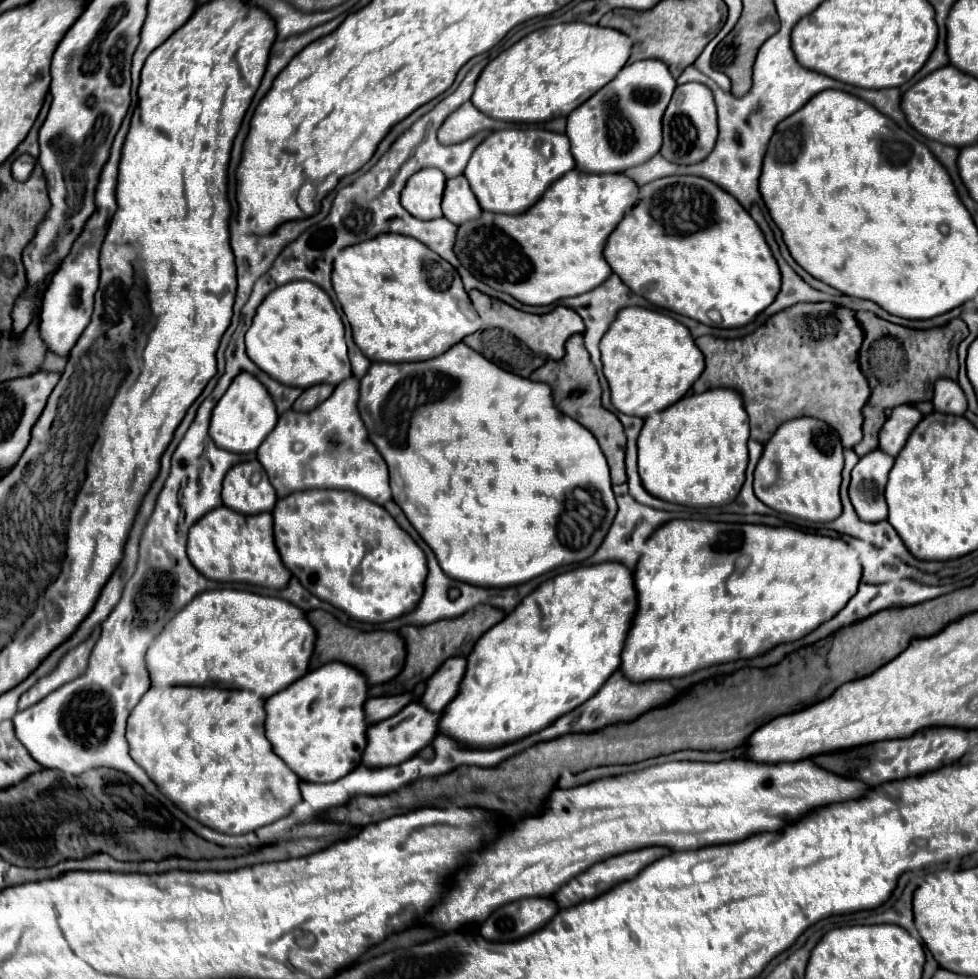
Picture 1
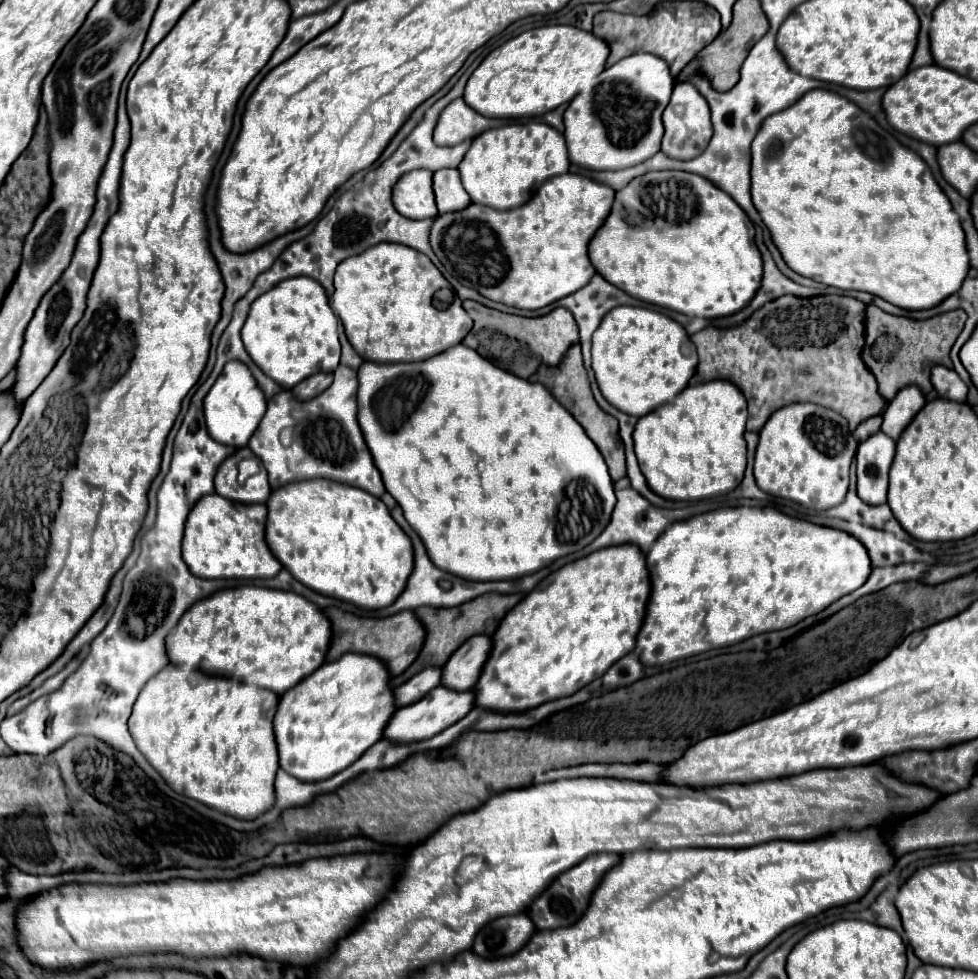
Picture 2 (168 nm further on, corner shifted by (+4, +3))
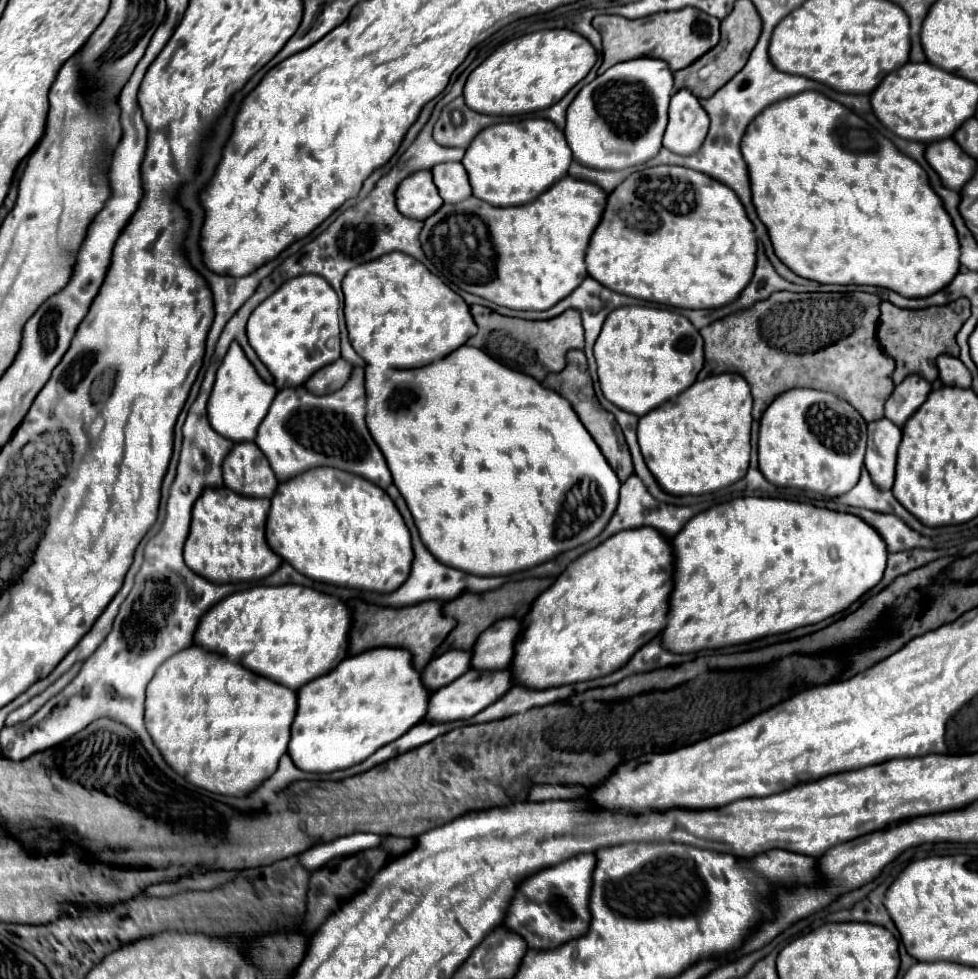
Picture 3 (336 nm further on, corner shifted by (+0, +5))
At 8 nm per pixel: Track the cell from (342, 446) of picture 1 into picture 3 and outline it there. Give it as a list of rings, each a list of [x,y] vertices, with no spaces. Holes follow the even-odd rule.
[[[354,367],[346,387],[330,395],[314,395],[304,385],[280,389],[262,427],[258,427],[254,443],[270,461],[278,481],[288,481],[298,473],[326,465],[360,475],[386,489],[392,483],[392,475],[382,451],[366,429],[364,411],[364,369]]]

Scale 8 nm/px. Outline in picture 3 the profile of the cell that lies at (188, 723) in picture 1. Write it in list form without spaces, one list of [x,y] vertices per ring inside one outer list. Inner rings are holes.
[[[186,647],[178,653],[174,653],[170,659],[166,659],[156,675],[152,677],[150,685],[148,685],[148,691],[146,691],[146,729],[150,731],[152,739],[154,739],[154,745],[160,749],[162,757],[166,759],[166,763],[176,771],[180,773],[184,779],[188,779],[190,783],[202,787],[202,789],[208,789],[212,793],[220,793],[220,795],[230,795],[230,797],[244,797],[248,793],[252,793],[262,781],[266,781],[278,767],[278,759],[286,753],[288,749],[288,741],[290,741],[290,725],[294,721],[294,715],[296,715],[296,693],[290,691],[288,687],[282,687],[280,683],[274,683],[270,679],[262,679],[262,675],[254,675],[250,671],[246,671],[246,667],[242,667],[240,663],[234,663],[230,659],[224,659],[224,655],[218,655],[218,653],[210,653],[202,647]]]

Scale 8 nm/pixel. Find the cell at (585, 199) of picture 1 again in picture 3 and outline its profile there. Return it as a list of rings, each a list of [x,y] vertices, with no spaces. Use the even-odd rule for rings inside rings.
[[[564,177],[536,201],[520,207],[494,207],[476,197],[468,197],[454,205],[444,203],[434,215],[424,219],[420,231],[422,251],[444,279],[466,293],[516,311],[544,311],[570,295],[570,291],[588,277],[584,255],[590,235],[600,223],[606,197],[608,195],[594,183]]]

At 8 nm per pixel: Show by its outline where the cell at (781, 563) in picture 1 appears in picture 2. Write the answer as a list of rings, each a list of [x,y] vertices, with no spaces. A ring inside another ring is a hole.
[[[726,507],[726,509],[716,509],[710,513],[702,513],[684,521],[676,521],[670,525],[670,529],[666,529],[666,533],[662,533],[662,537],[658,537],[658,541],[654,541],[654,545],[650,547],[650,551],[646,553],[646,565],[650,571],[650,599],[646,605],[646,617],[644,617],[644,625],[636,637],[636,647],[634,653],[638,653],[638,659],[644,665],[656,667],[656,665],[664,665],[664,663],[672,663],[678,659],[686,659],[710,649],[720,649],[720,647],[728,647],[728,645],[736,645],[744,639],[750,639],[754,635],[760,633],[768,633],[768,631],[780,631],[780,629],[788,629],[796,623],[800,623],[802,619],[816,615],[820,611],[824,611],[828,605],[832,605],[834,601],[838,601],[840,597],[844,597],[846,593],[852,593],[854,589],[858,589],[860,585],[864,585],[866,577],[870,575],[870,559],[866,549],[860,545],[858,539],[854,539],[852,535],[846,535],[844,531],[838,529],[830,529],[830,527],[820,527],[820,525],[812,525],[808,521],[800,521],[800,519],[792,519],[772,507]]]

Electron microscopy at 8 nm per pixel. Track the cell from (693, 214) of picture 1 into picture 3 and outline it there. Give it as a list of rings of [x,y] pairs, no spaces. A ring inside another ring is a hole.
[[[674,165],[646,167],[646,169],[632,173],[608,195],[606,209],[602,213],[598,227],[592,233],[584,261],[586,261],[588,275],[592,279],[596,279],[604,287],[610,287],[612,291],[618,291],[622,295],[630,295],[636,299],[662,303],[662,305],[670,305],[670,307],[682,307],[682,309],[714,309],[714,307],[722,307],[722,305],[734,301],[734,297],[740,295],[740,291],[746,287],[746,283],[750,283],[754,265],[756,265],[756,235],[754,235],[754,225],[746,217],[746,211],[744,211],[742,203],[738,201],[736,193],[730,187],[726,187],[724,183],[718,183],[716,179],[712,179],[700,171],[688,169],[688,167],[674,167]]]

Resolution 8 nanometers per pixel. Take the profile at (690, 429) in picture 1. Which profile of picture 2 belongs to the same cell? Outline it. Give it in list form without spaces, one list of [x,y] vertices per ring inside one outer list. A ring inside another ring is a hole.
[[[730,381],[686,387],[672,403],[640,417],[634,429],[638,465],[654,493],[676,501],[708,499],[736,489],[746,469],[746,399]]]

